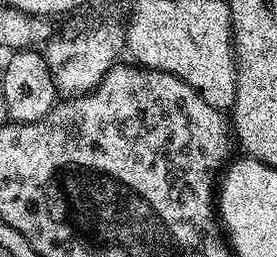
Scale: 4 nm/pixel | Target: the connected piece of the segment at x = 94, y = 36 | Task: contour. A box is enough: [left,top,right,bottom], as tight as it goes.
[44,22,123,96]

